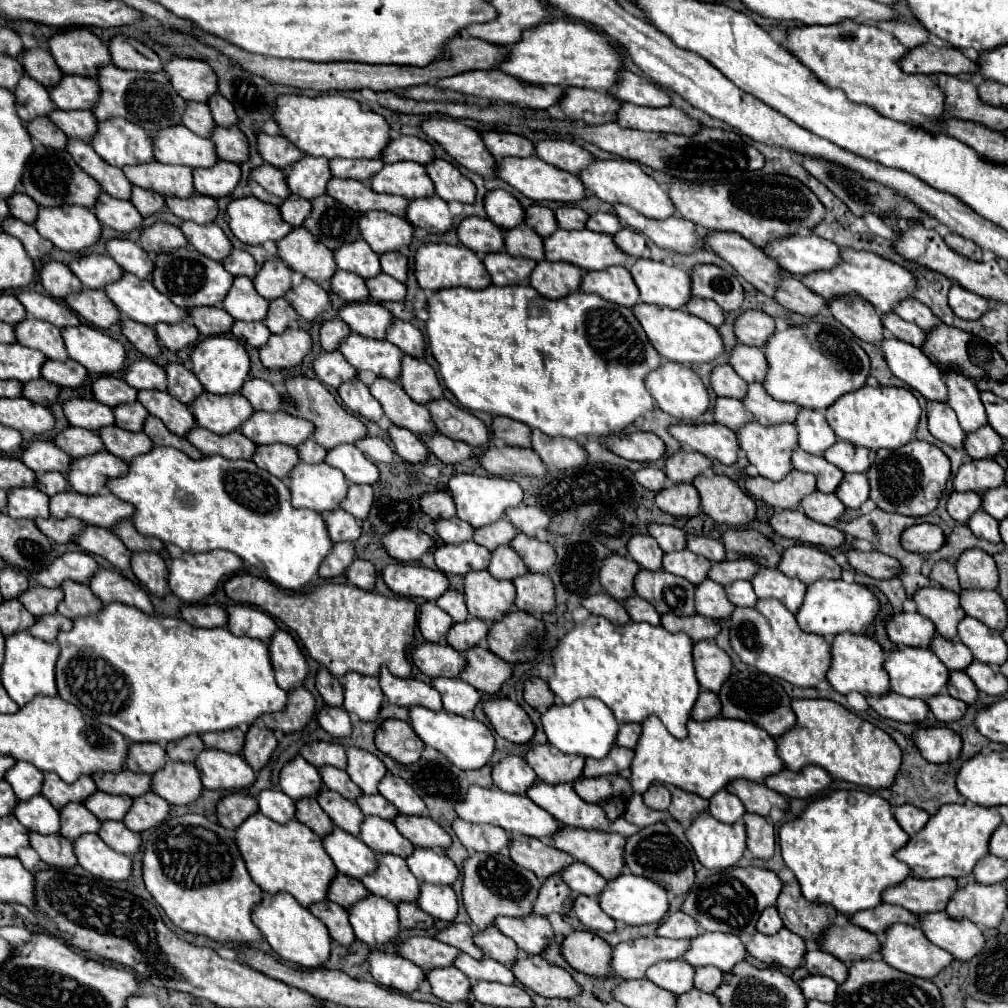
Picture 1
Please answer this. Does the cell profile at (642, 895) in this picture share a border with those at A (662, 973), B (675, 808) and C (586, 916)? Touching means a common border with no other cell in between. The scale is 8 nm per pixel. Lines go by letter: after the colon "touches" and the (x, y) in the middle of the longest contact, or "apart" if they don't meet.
A: apart
B: apart
C: touches (605, 912)

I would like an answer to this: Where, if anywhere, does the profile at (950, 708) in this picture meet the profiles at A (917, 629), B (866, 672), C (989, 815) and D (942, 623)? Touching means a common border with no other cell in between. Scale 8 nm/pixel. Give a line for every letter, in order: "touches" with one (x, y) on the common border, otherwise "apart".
A: apart
B: apart
C: apart
D: apart

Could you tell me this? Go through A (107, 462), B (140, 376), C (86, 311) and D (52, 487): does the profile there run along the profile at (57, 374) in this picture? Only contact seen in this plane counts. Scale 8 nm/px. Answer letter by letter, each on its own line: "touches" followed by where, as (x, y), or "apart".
A: apart
B: apart
C: apart
D: apart

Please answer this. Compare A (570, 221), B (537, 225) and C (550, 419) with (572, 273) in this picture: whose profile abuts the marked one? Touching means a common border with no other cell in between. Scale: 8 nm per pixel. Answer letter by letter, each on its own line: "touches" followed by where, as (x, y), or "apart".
A: apart
B: apart
C: touches (551, 298)

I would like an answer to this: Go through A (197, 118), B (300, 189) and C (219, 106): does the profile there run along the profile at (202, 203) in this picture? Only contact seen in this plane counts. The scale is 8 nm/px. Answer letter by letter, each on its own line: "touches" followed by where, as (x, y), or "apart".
A: apart
B: apart
C: apart

